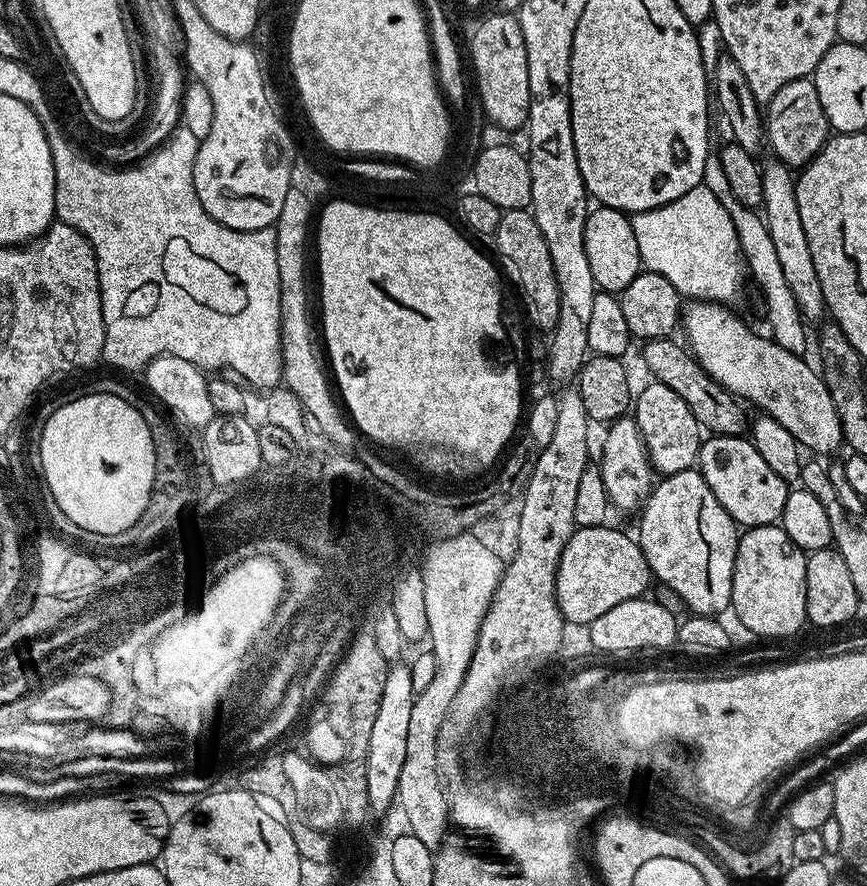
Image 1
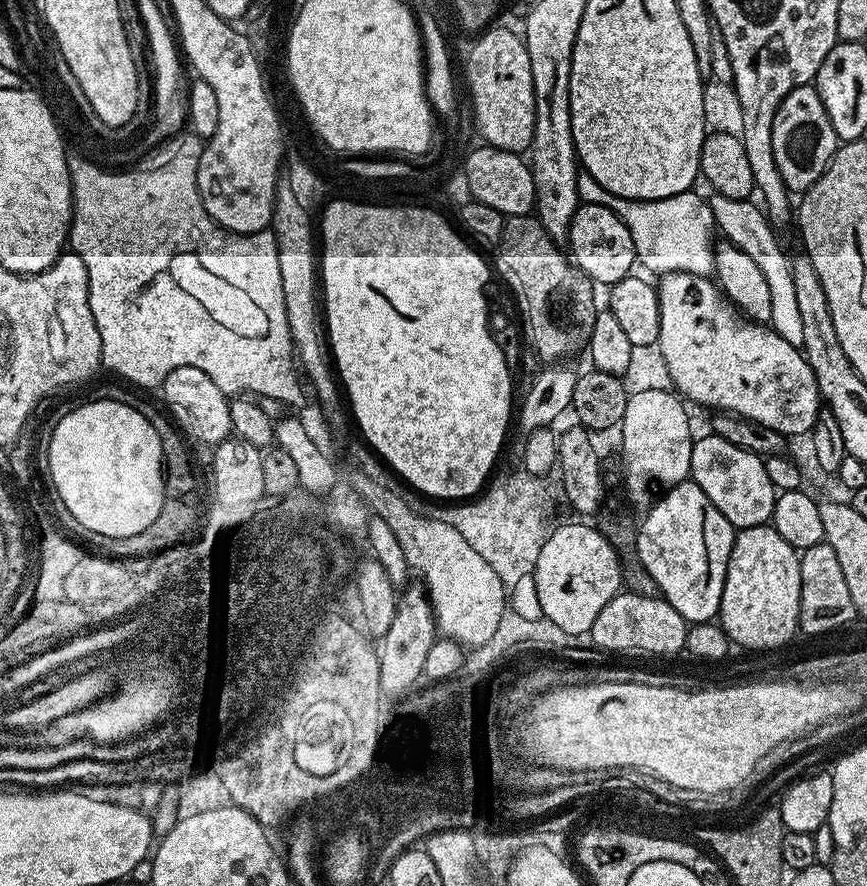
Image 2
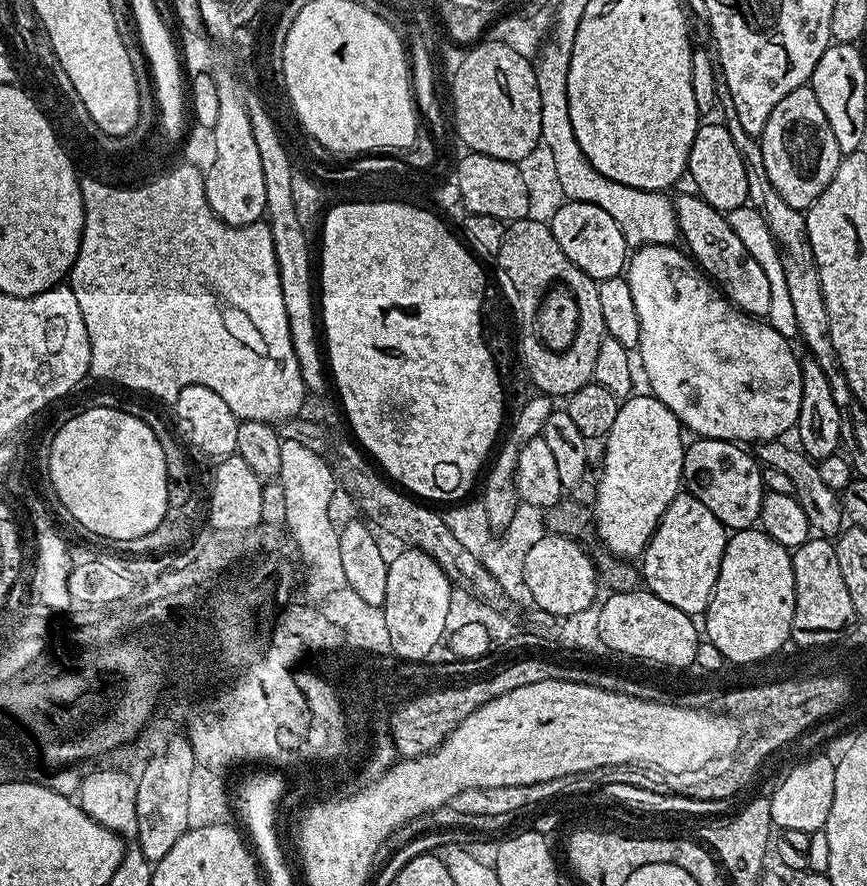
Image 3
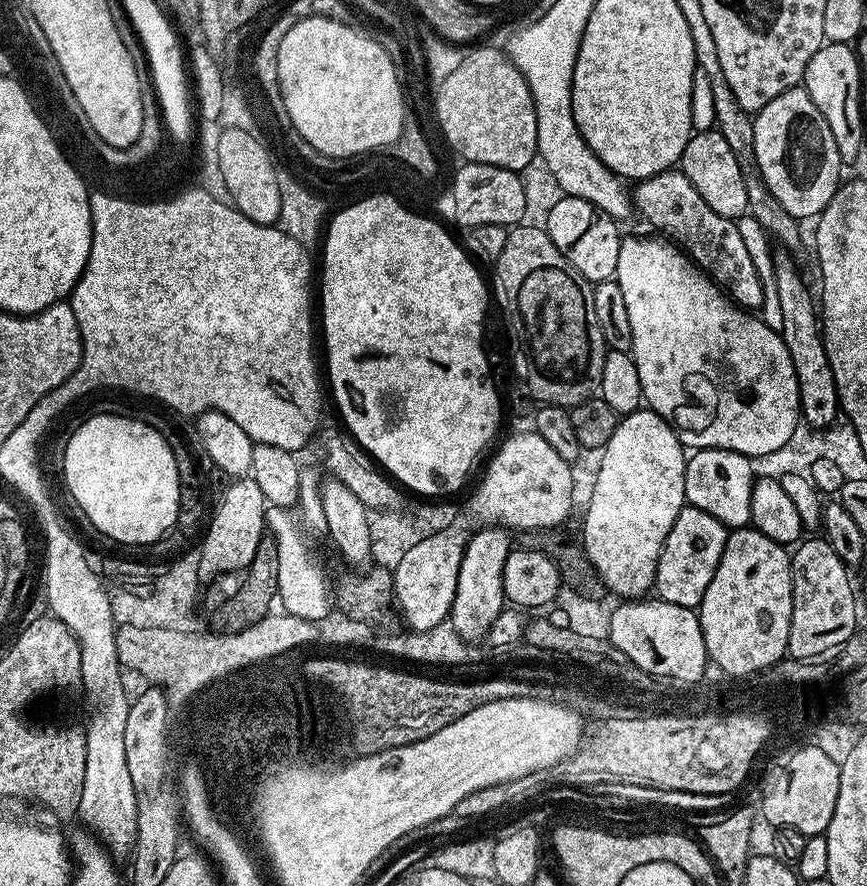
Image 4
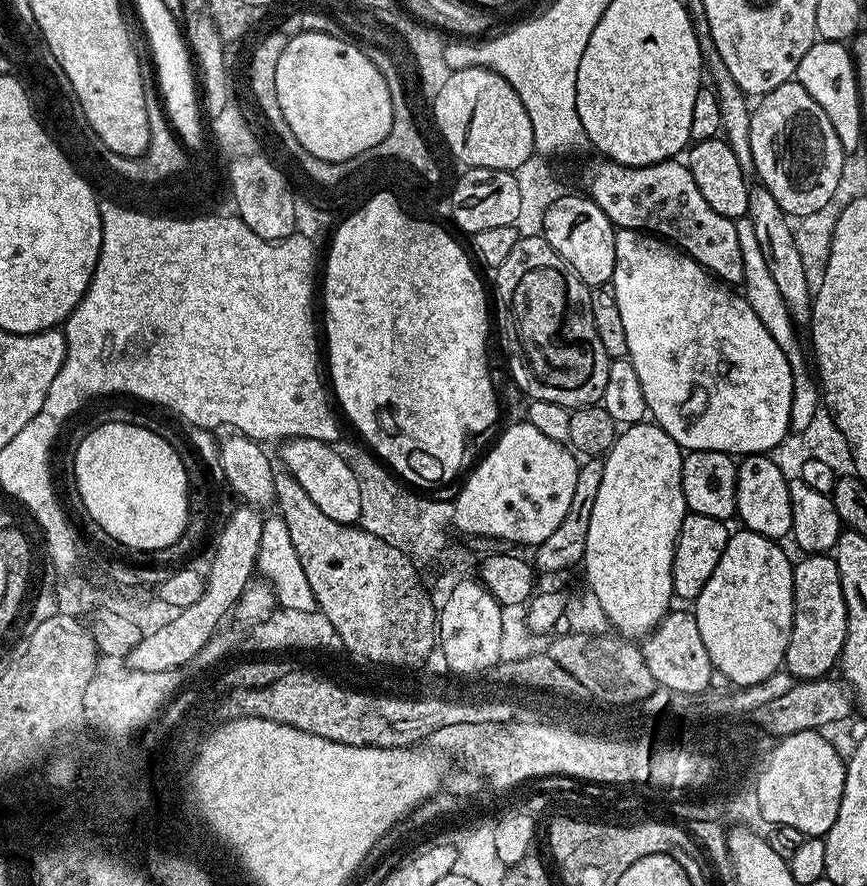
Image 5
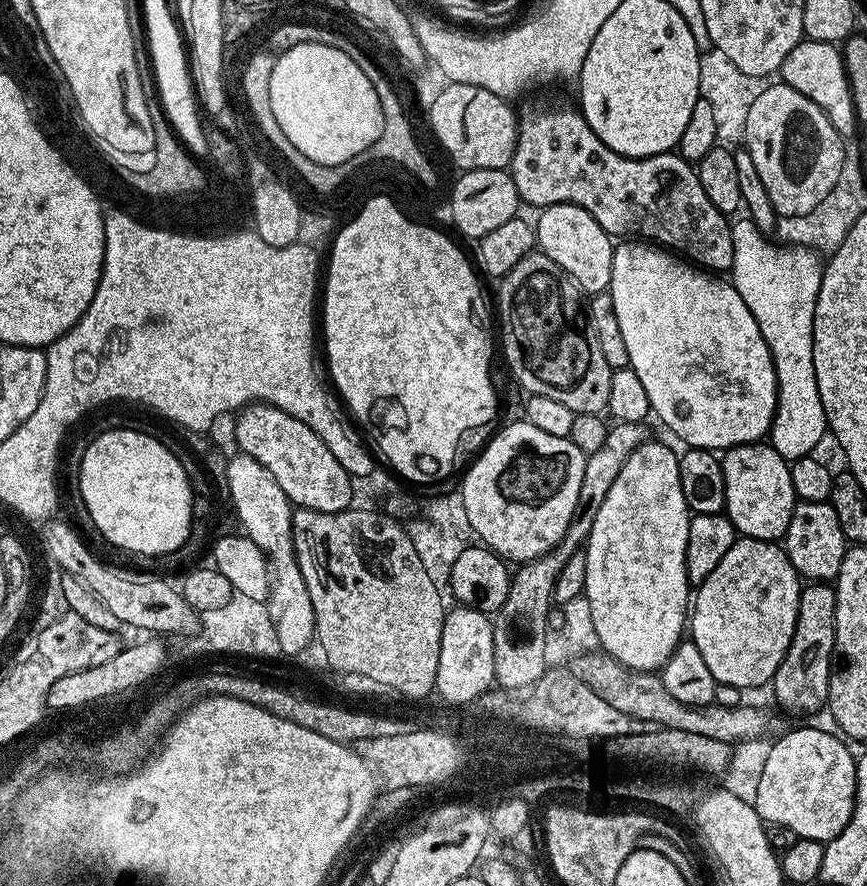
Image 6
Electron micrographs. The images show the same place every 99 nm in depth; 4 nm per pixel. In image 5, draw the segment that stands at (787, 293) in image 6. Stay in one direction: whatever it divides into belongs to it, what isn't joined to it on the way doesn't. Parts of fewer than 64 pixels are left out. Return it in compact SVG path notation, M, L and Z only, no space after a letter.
M747 218L737 220L736 229L738 230L738 246L742 250L742 266L744 267L743 295L746 297L748 305L754 310L754 314L758 314L762 326L766 326L766 330L770 330L770 338L774 338L774 342L778 342L778 346L782 346L782 354L786 354L792 367L794 398L790 402L790 422L792 423L791 431L799 434L805 432L812 425L817 412L821 411L822 393L809 365L808 368L804 365L804 352L800 349L799 338L796 337L798 328L793 323L791 314L788 313L787 306L784 305L782 294L778 292L778 288L766 268L750 220Z

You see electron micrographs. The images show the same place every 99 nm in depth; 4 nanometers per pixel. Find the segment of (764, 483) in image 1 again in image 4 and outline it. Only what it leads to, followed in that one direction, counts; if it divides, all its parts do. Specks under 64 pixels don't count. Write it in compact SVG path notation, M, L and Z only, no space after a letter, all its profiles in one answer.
M702 448L687 457L684 466L684 499L691 507L706 510L729 530L749 527L750 494L754 479L754 464L749 457L734 450Z

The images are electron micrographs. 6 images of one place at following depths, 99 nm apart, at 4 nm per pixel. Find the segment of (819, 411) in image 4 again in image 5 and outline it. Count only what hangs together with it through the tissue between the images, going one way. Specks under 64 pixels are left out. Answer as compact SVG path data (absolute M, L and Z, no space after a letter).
M761 184L753 185L749 189L747 210L747 219L754 228L754 236L762 251L763 261L778 292L782 294L784 305L787 306L793 323L800 328L807 327L812 320L814 294L809 289L809 283L806 282L806 270L802 267L802 258L799 257L798 248L794 243L791 221L787 213L784 213L777 199Z

